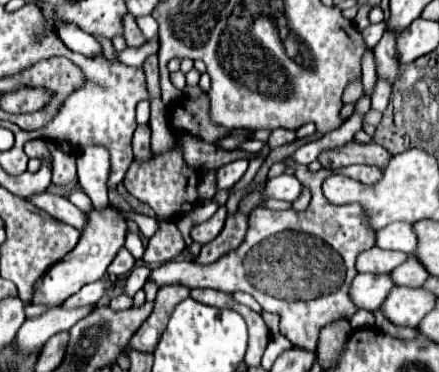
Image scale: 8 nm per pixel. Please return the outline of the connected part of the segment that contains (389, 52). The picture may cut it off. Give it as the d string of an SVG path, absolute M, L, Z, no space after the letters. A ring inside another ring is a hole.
M386 29L380 43L374 47L374 55L376 55L376 71L380 77L388 79L390 83L394 83L394 79L398 77L398 59L396 59L396 49L394 49L394 39L396 33L392 29Z

